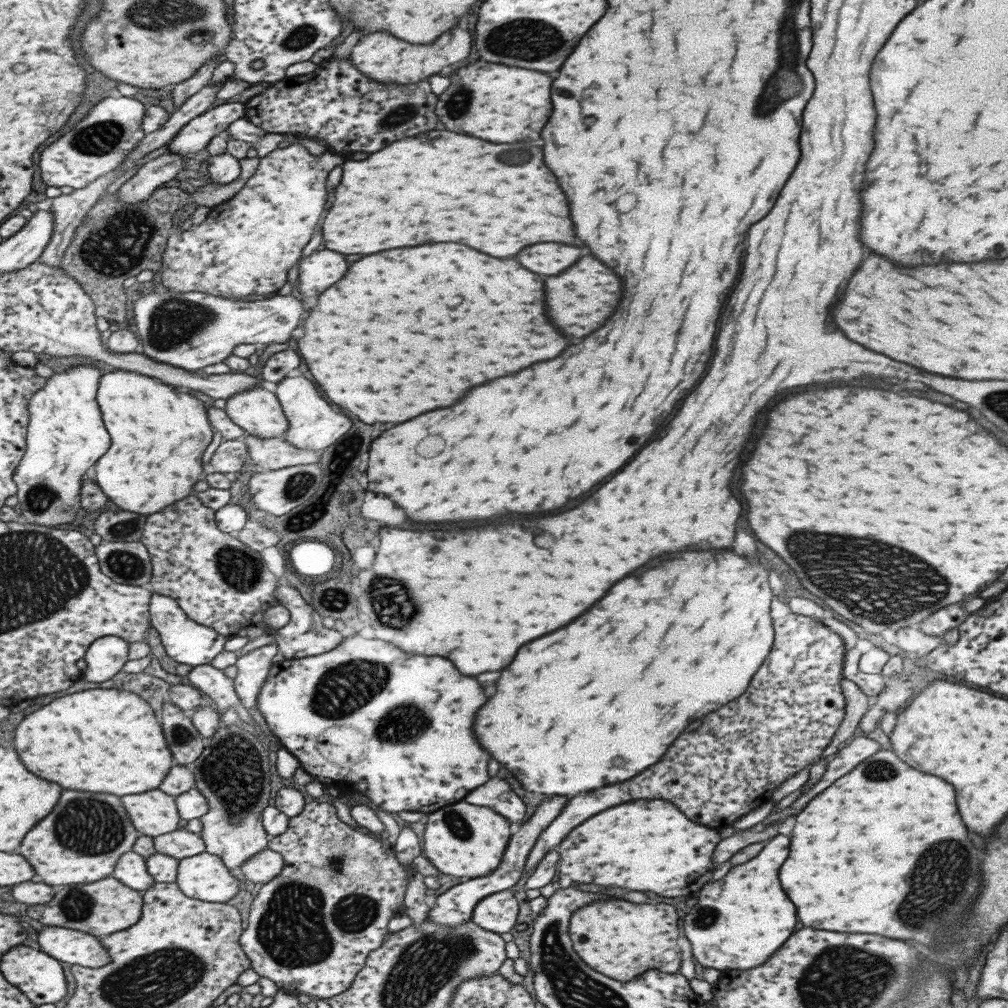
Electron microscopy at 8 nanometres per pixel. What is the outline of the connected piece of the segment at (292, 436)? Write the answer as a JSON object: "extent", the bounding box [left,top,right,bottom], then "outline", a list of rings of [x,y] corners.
{"extent":[274,376,351,451],"outline":[[[301,376],[282,378],[276,383],[274,393],[288,422],[288,427],[281,438],[295,448],[322,451],[323,448],[334,444],[335,440],[341,434],[345,434],[351,426],[349,418],[333,412],[333,408],[329,408],[329,404],[321,398],[321,392]]]}

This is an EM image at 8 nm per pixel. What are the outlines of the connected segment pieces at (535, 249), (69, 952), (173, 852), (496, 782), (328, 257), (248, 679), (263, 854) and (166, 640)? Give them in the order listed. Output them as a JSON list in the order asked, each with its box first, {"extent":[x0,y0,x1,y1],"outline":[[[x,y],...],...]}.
[{"extent":[517,242,581,276],"outline":[[[541,242],[531,244],[517,252],[517,262],[535,274],[555,276],[557,272],[565,270],[573,260],[581,256],[581,248],[565,246],[565,244],[553,244],[553,242]]]},{"extent":[35,925,110,968],"outline":[[[43,925],[35,936],[39,950],[47,956],[85,968],[99,968],[110,961],[98,939],[84,932],[49,925]]]},{"extent":[152,830,204,860],"outline":[[[173,830],[152,838],[154,849],[159,854],[172,856],[177,860],[195,856],[204,851],[204,842],[196,834],[182,830]]]},{"extent":[463,776,525,822],"outline":[[[497,776],[489,778],[479,788],[474,787],[463,798],[467,804],[475,806],[487,806],[493,808],[508,822],[523,822],[525,818],[525,805],[517,794],[511,792],[509,784]]]},{"extent":[297,250,347,298],"outline":[[[331,250],[313,251],[303,257],[297,266],[297,292],[304,298],[317,296],[333,282],[337,282],[347,270],[347,262],[341,254]]]},{"extent":[232,642,277,709],"outline":[[[270,642],[236,658],[237,672],[232,683],[242,707],[256,709],[257,693],[273,666],[271,659],[277,651],[276,644]]]},{"extent":[239,848,282,884],"outline":[[[265,848],[239,866],[239,872],[243,874],[243,878],[247,881],[265,884],[279,874],[282,866],[281,855]]]},{"extent":[148,592,225,667],"outline":[[[152,592],[149,596],[148,611],[150,625],[158,632],[167,657],[175,660],[178,664],[191,667],[210,664],[211,660],[224,649],[225,638],[217,634],[212,628],[189,620],[178,604],[167,596]]]}]

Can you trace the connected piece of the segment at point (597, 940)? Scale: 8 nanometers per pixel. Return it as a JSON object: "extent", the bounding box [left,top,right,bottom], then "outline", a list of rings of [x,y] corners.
{"extent":[568,900,681,982],"outline":[[[625,900],[593,902],[576,908],[568,922],[572,949],[589,968],[603,976],[627,982],[642,972],[655,969],[673,974],[681,962],[677,945],[675,907],[663,904],[631,904]]]}

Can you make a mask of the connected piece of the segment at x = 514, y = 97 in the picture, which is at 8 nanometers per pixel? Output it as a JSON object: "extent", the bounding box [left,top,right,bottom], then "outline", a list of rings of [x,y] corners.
{"extent":[435,60,551,144],"outline":[[[477,60],[451,76],[451,84],[437,96],[435,114],[445,130],[469,134],[487,142],[505,144],[537,140],[537,134],[551,112],[549,86],[551,78],[541,72]]]}

